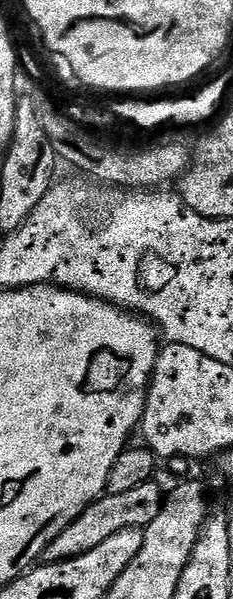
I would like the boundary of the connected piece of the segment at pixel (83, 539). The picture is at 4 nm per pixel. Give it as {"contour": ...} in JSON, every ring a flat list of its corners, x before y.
{"contour":[[152,481,139,485,137,489,131,489,128,493,103,495,91,507,86,507,84,513,80,513,80,517,76,517,76,521,72,521,72,525,68,525,64,533,60,533,60,537,56,537,46,546,45,562,63,563,84,553,92,553,96,545,104,545,108,537,113,537,115,533,124,533,124,529,142,531,150,527,152,521,160,517,163,502,162,490]]}

